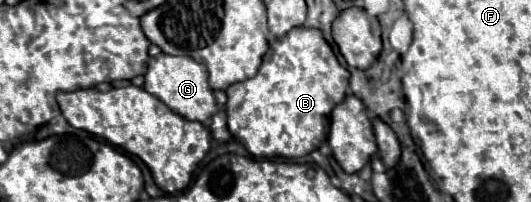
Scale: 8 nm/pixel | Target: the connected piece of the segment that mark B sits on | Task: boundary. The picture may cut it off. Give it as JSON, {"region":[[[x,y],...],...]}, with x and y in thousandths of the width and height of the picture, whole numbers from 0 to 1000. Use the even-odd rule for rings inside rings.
{"region":[[[557,139],[539,178],[520,188],[505,257],[497,267],[493,327],[478,386],[460,406],[444,406],[429,426],[429,644],[433,663],[460,713],[460,733],[482,782],[565,782],[595,743],[618,673],[618,564],[633,505],[648,495],[655,436],[659,356],[637,307],[629,248],[610,198],[603,149],[588,139]]]}

